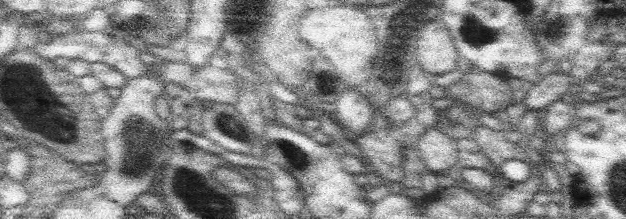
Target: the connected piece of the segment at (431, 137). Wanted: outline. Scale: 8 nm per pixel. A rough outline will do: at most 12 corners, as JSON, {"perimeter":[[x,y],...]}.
{"perimeter":[[437,125],[416,143],[430,173],[458,162],[457,141]]}

